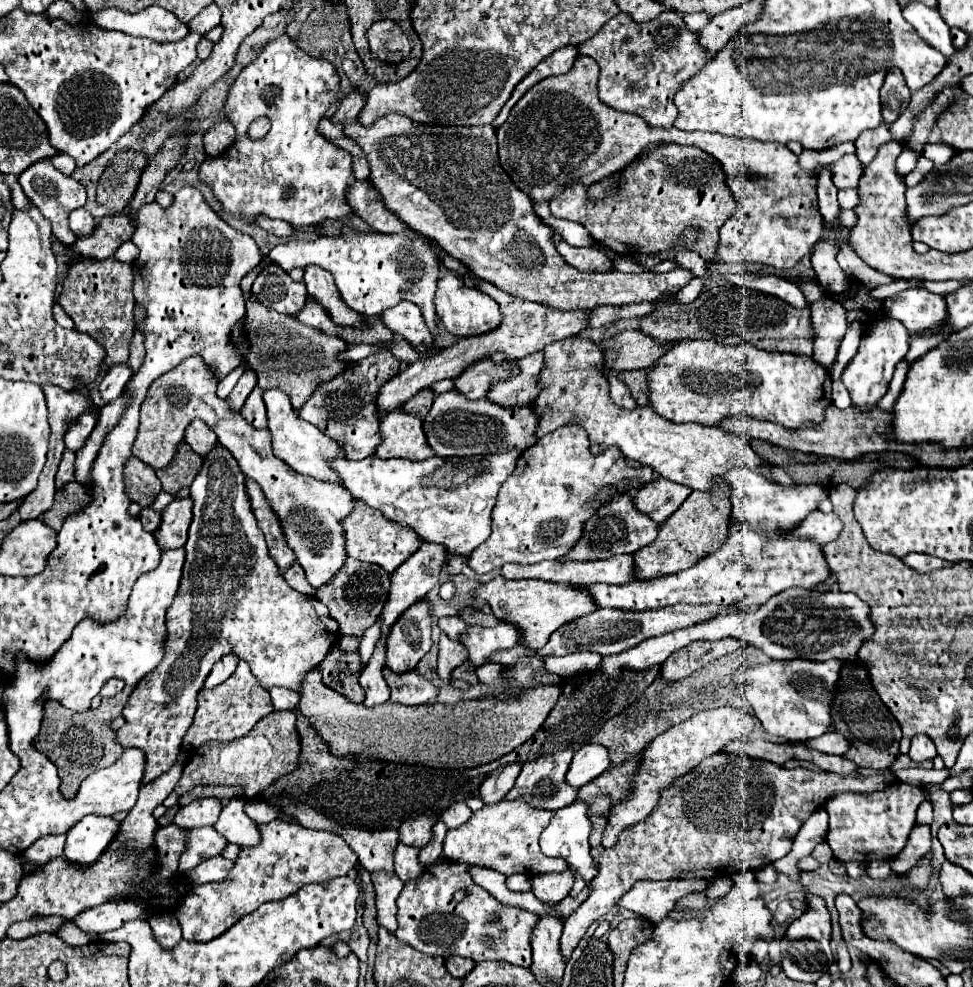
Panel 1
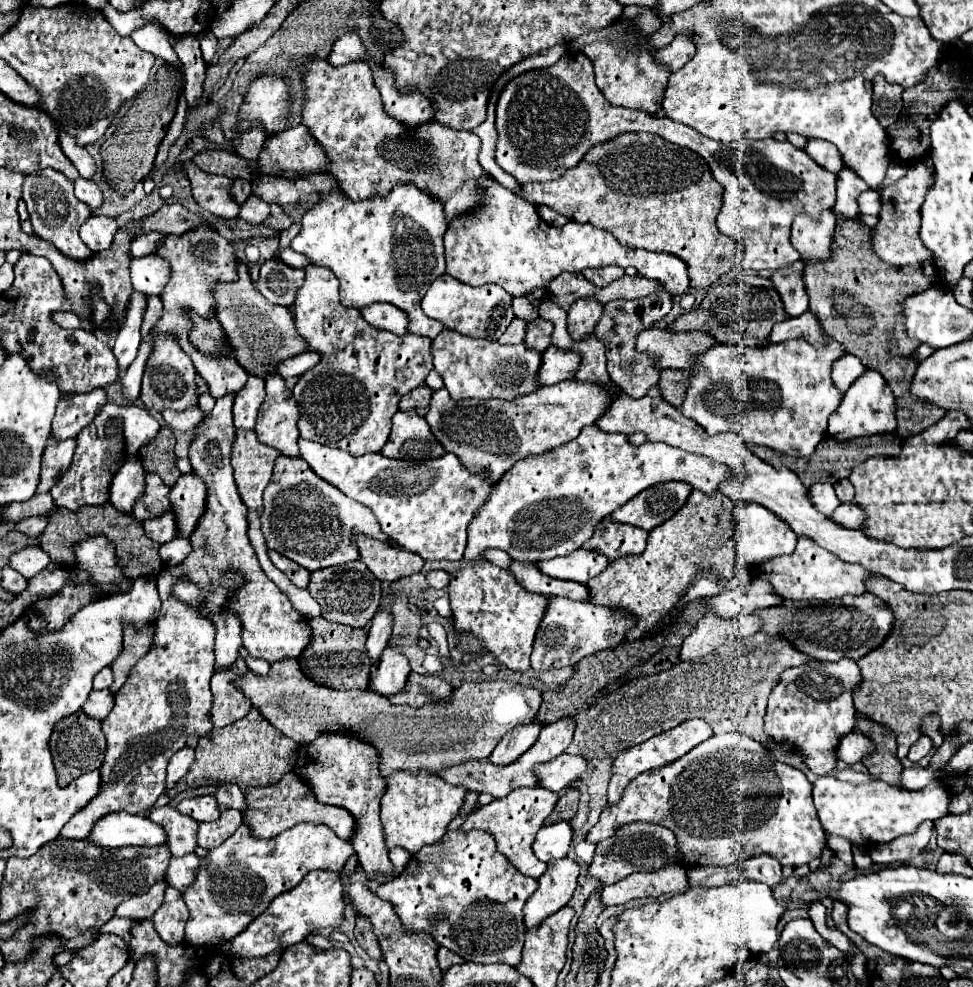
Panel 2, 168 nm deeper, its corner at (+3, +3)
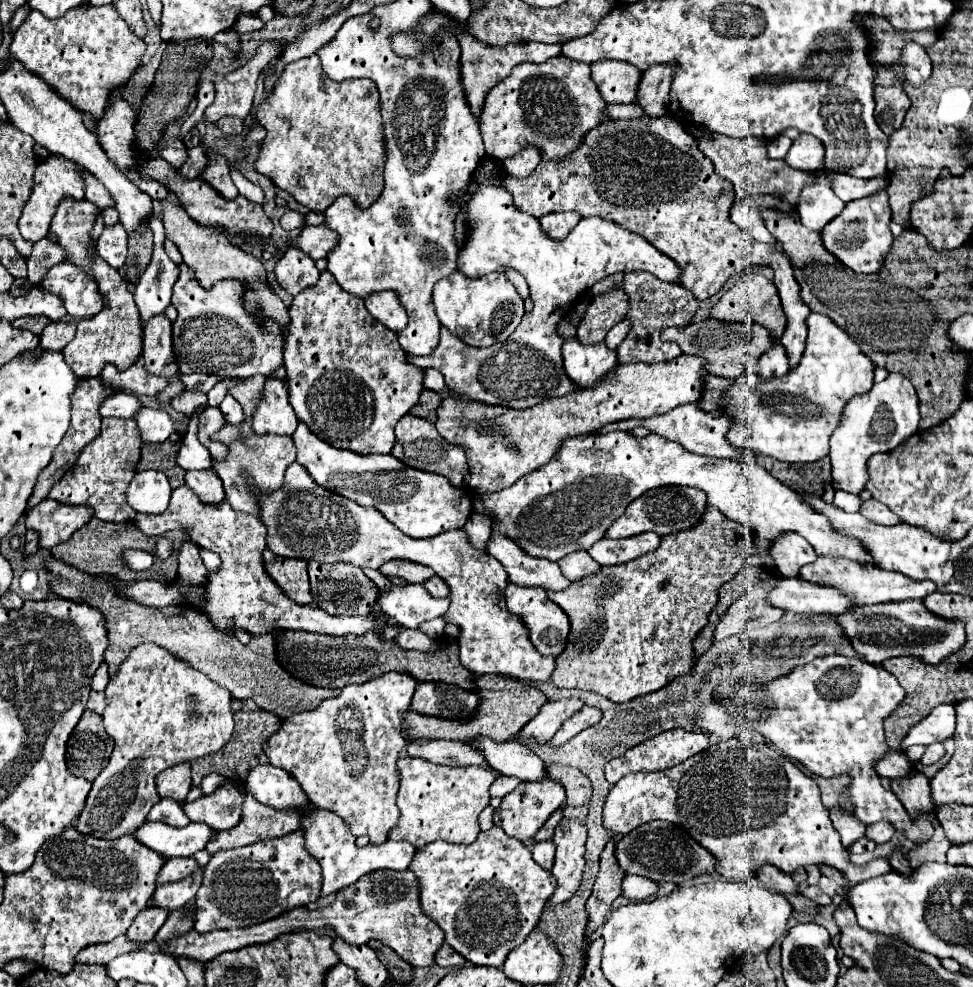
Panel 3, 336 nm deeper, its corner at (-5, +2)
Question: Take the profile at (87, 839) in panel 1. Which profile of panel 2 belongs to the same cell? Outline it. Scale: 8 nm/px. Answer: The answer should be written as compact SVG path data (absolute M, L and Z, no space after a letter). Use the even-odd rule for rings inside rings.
M118 811L96 821L96 827L92 827L86 841L102 849L118 849L126 845L166 843L166 833L144 815L128 815Z

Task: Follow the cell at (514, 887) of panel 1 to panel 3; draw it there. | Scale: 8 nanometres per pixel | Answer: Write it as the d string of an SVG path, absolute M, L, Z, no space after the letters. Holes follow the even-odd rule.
M498 826L480 832L476 842L470 846L450 842L430 842L416 850L416 860L410 868L420 880L420 902L422 910L436 920L446 934L446 942L476 966L500 968L510 950L520 946L528 934L536 928L548 896L556 890L556 878L532 860L530 850L516 838L504 836Z

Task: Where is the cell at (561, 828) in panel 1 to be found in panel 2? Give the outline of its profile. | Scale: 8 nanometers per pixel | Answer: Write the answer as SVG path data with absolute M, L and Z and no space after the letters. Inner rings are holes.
M560 821L560 823L544 825L538 831L532 849L534 849L534 853L540 861L564 859L570 845L572 845L572 839L574 839L572 823L570 821Z

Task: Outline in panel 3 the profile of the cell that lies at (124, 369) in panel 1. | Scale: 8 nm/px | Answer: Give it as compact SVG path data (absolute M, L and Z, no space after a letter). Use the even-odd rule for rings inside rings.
M153 216L149 226L153 232L152 260L134 288L134 300L138 304L142 324L150 316L164 312L172 298L172 284L180 274L178 264L174 264L164 251L165 230L161 220Z

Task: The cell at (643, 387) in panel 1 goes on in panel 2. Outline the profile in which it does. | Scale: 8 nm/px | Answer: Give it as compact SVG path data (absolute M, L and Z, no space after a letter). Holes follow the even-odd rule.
M660 369L660 379L656 385L656 391L660 397L674 407L680 407L686 387L688 387L690 373L686 369Z

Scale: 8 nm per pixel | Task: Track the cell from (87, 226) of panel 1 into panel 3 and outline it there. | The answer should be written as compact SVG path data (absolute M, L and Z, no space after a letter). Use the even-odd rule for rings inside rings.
M122 224L106 226L102 236L98 238L96 252L112 268L120 270L126 264L126 256L128 256L128 236L126 236L124 226Z

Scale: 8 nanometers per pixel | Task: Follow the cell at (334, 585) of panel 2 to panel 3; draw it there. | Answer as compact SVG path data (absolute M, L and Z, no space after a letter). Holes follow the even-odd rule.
M308 562L308 576L310 576L314 604L318 604L328 614L366 616L372 610L374 602L376 602L376 594L378 594L376 584L360 568L356 568L352 564Z

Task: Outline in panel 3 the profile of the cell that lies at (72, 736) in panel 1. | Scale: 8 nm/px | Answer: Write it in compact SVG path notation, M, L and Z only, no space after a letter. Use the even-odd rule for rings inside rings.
M86 710L68 740L68 770L74 776L82 776L92 782L106 768L112 748L114 740L106 734L102 716Z

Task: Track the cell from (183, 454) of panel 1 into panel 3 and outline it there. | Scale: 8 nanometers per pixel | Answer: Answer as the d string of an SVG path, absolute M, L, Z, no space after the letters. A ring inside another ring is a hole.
M170 436L166 442L160 442L160 444L144 444L142 458L136 470L138 472L140 470L160 470L168 476L172 488L184 486L186 470L176 464L178 448L180 448L180 436Z

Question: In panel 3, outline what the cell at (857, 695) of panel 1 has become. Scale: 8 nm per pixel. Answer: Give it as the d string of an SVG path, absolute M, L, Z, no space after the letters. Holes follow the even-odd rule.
M914 770L902 780L892 780L892 790L900 798L912 820L918 820L922 814L930 814L934 810L930 798L930 784L922 772Z

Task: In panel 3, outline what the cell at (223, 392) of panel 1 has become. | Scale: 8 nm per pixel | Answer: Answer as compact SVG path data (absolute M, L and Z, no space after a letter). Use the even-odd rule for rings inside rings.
M192 416L188 434L182 438L182 446L178 452L178 464L184 470L208 470L212 468L212 456L210 452L198 442L198 418Z

